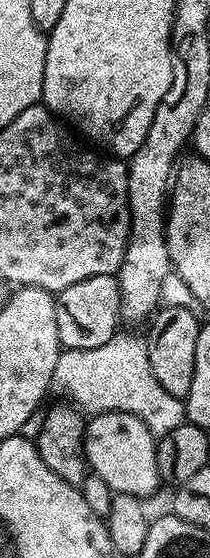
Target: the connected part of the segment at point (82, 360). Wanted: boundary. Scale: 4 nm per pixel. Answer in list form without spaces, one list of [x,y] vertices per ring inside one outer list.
[[[118,332],[100,348],[64,349],[60,354],[58,369],[61,372],[73,370],[73,378],[77,381],[77,385],[75,385],[77,394],[90,410],[98,415],[115,414],[113,406],[129,406],[127,412],[143,416],[143,420],[147,420],[147,424],[151,424],[151,428],[155,428],[162,436],[173,434],[187,421],[184,397],[163,388],[163,384],[155,376],[153,365],[150,362],[148,339],[145,336]]]

